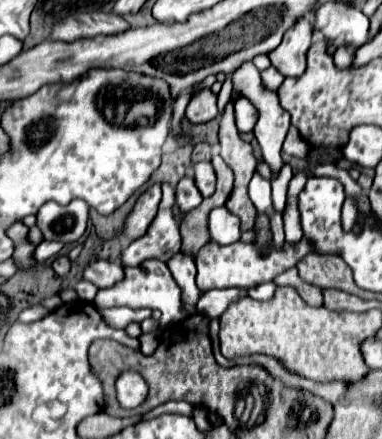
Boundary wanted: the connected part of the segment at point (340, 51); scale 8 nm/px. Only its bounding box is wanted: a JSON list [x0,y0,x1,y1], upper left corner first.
[333,46,355,68]

